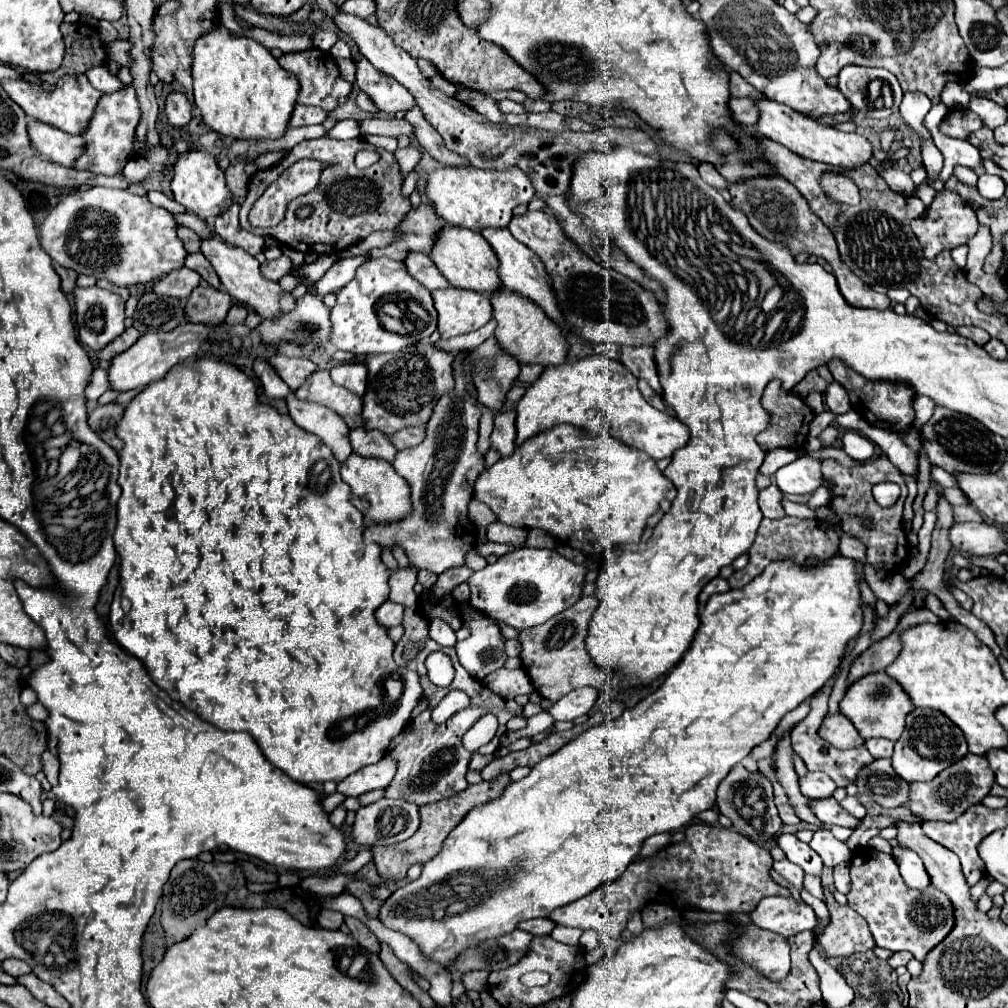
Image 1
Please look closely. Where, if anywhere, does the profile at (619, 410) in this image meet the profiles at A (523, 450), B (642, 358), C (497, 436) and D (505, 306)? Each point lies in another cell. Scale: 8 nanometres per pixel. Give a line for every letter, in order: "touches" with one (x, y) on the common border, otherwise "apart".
A: touches (594, 434)
B: touches (628, 369)
C: touches (515, 426)
D: touches (555, 364)

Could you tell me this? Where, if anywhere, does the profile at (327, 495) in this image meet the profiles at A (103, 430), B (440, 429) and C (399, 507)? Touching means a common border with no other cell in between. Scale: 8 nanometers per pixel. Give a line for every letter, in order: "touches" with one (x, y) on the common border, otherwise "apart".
A: touches (118, 434)
B: touches (370, 541)
C: touches (346, 483)

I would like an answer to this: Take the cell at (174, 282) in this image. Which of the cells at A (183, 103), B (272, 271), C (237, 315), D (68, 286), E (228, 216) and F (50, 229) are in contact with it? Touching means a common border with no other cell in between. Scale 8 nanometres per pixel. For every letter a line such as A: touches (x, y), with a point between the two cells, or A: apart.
A: apart
B: apart
C: apart
D: apart
E: apart
F: touches (169, 272)

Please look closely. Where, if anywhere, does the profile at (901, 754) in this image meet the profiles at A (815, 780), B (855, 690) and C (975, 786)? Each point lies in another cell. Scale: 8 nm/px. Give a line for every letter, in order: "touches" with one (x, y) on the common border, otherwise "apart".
A: apart
B: touches (904, 724)
C: touches (941, 770)

